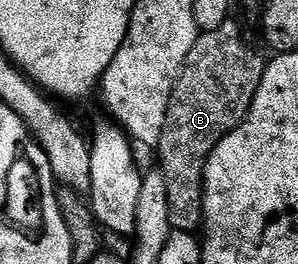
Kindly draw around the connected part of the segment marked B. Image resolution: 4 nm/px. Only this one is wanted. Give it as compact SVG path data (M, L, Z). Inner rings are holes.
M237 21L199 34L182 66L166 110L162 138L157 140L162 176L168 181L168 213L173 230L197 232L204 209L204 173L208 157L244 121L256 89L266 72L267 60L246 40Z

